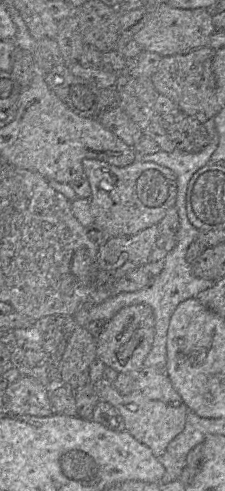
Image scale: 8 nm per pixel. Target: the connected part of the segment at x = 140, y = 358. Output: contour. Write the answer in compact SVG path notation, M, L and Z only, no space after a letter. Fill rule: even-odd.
M146 304L126 306L106 322L96 339L97 359L118 373L135 374L143 367L143 362L152 348L154 336L155 318L152 308Z

